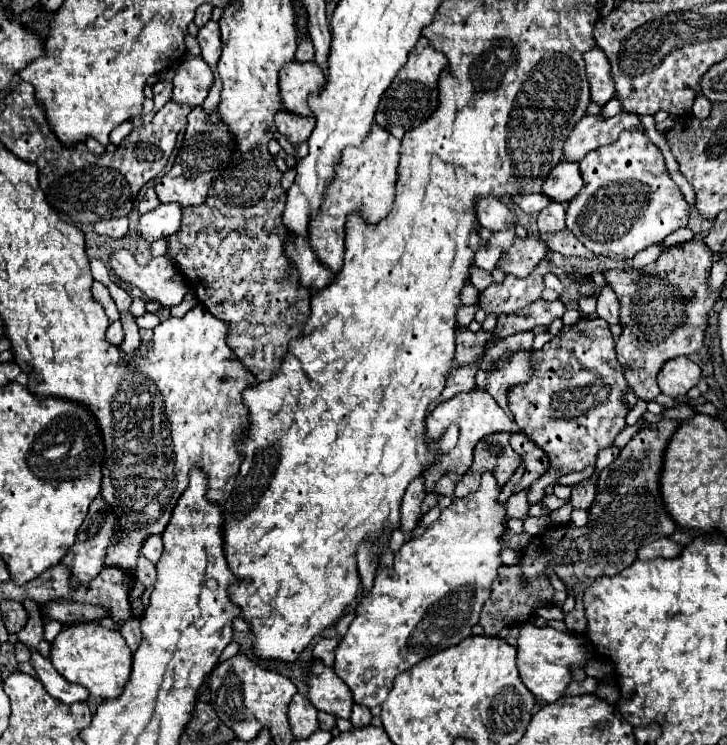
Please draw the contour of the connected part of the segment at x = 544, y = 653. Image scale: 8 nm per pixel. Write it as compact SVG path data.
M522 624L518 634L518 672L524 686L544 702L556 702L564 696L566 686L570 684L570 666L584 668L586 660L590 658L590 644L584 638L574 634L564 634L554 628L538 628L534 624Z

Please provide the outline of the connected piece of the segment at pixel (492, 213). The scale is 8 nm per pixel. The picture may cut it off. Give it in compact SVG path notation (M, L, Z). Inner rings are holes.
M480 198L476 204L476 214L478 214L478 222L488 228L490 232L498 232L498 230L506 230L510 228L516 220L510 208L506 208L500 200L496 198Z

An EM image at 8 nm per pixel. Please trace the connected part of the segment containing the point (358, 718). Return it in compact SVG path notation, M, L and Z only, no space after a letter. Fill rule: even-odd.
M356 704L356 706L354 706L354 710L352 710L352 718L350 718L352 726L354 726L354 728L368 726L368 724L370 724L370 720L372 720L372 714L370 714L370 710L368 710L366 706L360 706L360 704Z

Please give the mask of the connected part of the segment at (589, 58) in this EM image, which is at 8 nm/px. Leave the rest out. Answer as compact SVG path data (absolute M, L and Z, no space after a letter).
M592 48L584 54L586 76L590 82L590 100L604 106L614 96L614 82L610 78L610 62L600 48Z

